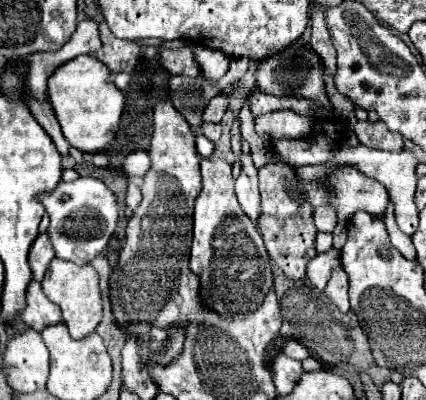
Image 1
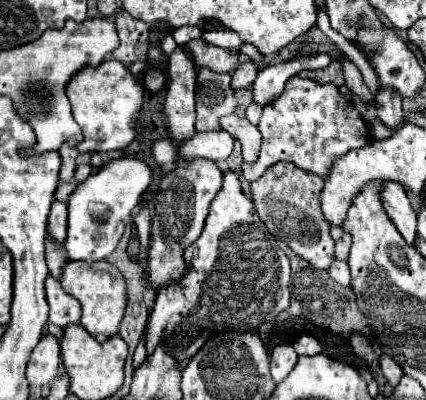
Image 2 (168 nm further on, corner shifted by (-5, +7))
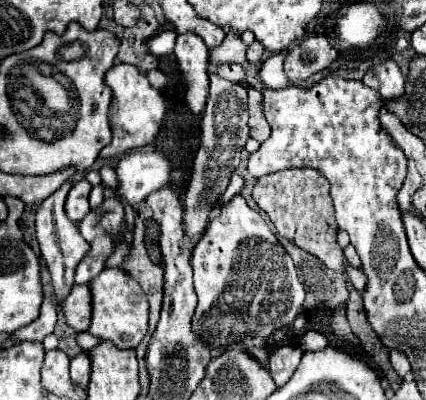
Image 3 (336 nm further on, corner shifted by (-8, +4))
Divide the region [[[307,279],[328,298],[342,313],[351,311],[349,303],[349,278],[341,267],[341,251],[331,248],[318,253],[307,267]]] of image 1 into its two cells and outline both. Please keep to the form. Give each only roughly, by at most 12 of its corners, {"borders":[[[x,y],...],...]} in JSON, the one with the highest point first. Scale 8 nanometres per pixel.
{"borders":[[[341,251],[318,253],[307,267],[307,279],[324,291]],[[341,265],[332,268],[324,293],[342,313],[351,311],[349,278]]]}

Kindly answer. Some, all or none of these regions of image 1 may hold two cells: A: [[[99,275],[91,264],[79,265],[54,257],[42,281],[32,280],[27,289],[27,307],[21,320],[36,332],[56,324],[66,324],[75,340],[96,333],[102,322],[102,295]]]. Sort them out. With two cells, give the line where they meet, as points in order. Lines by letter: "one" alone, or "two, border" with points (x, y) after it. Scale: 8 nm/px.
A: two, border (41, 281), (43, 293), (60, 308), (63, 322)

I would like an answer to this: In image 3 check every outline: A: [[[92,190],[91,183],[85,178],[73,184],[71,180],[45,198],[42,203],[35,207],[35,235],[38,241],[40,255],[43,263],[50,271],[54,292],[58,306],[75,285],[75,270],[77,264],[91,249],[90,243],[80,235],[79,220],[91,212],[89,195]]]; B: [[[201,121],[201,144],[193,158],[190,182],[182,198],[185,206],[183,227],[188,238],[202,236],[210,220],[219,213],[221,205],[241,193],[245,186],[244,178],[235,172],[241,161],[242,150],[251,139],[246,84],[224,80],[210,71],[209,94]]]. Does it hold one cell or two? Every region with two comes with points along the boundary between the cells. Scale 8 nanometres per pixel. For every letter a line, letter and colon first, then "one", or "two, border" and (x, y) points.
A: two, border (73, 184), (66, 194), (64, 211), (70, 219), (78, 222)
B: two, border (235, 173), (230, 177), (219, 198), (218, 201), (221, 204)

